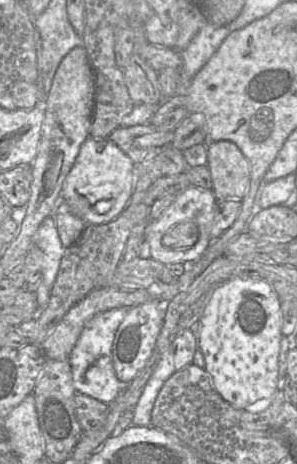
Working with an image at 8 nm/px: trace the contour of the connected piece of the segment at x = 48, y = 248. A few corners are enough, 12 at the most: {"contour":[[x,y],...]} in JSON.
{"contour":[[54,214],[46,217],[34,244],[43,255],[41,281],[51,289],[66,249]]}

